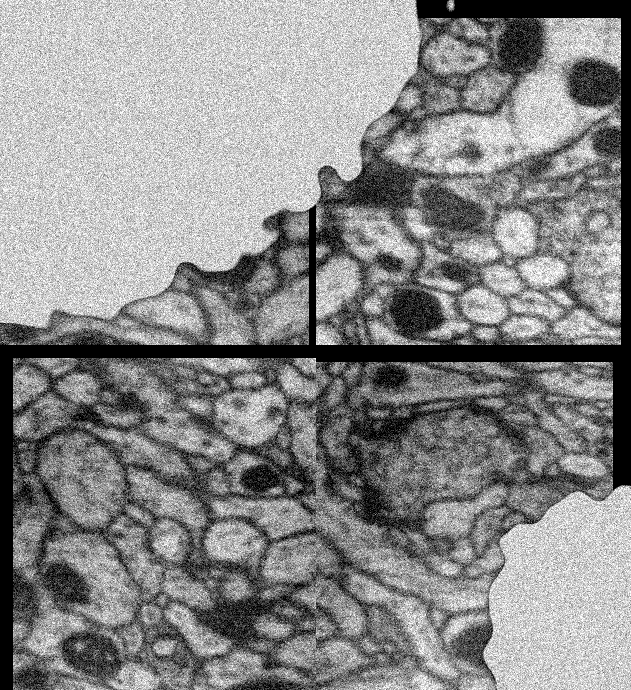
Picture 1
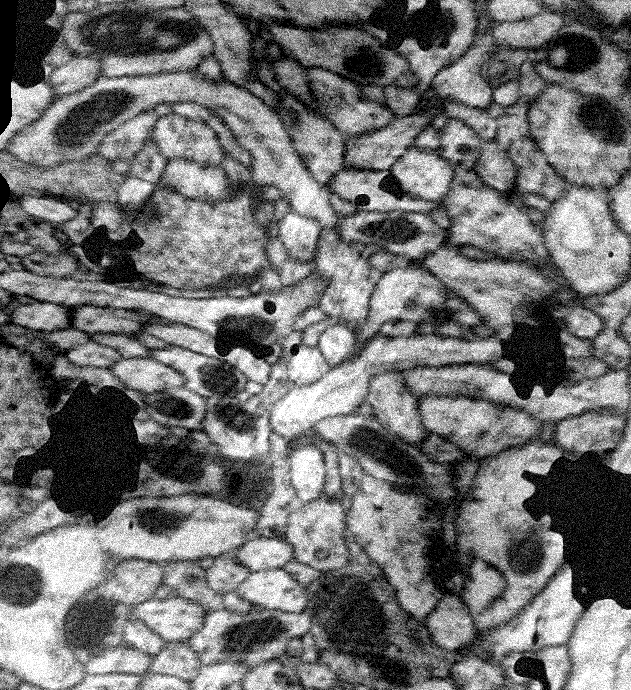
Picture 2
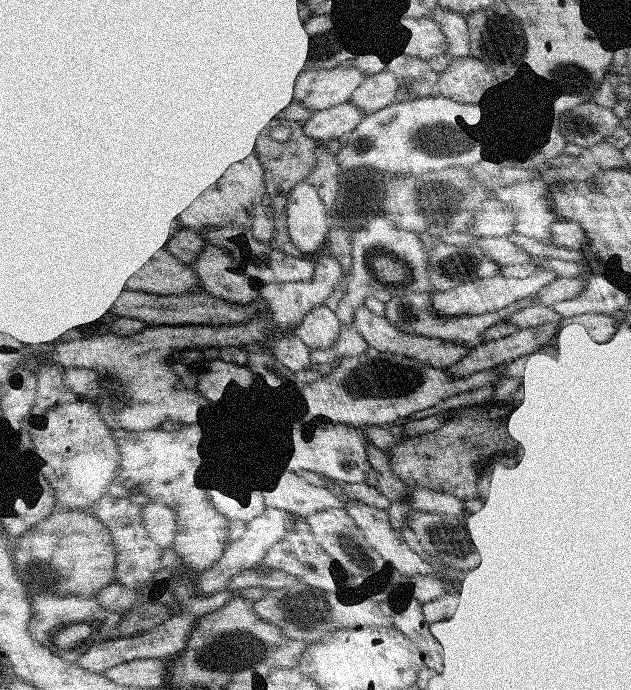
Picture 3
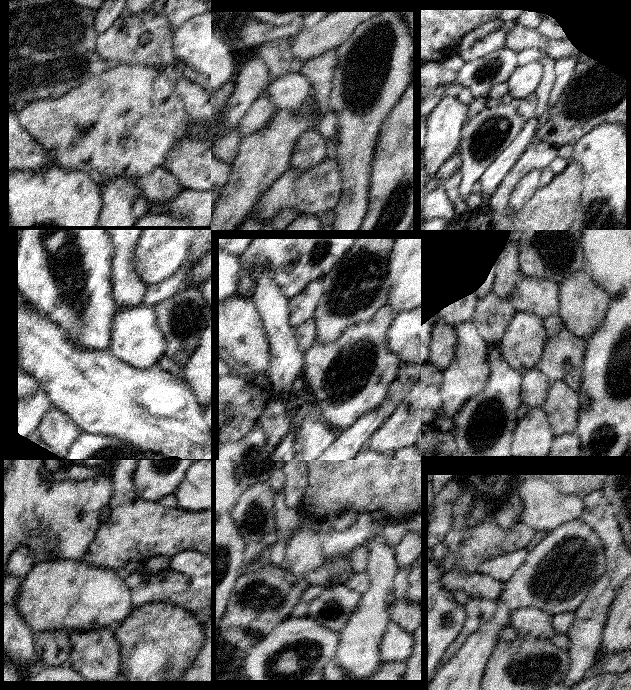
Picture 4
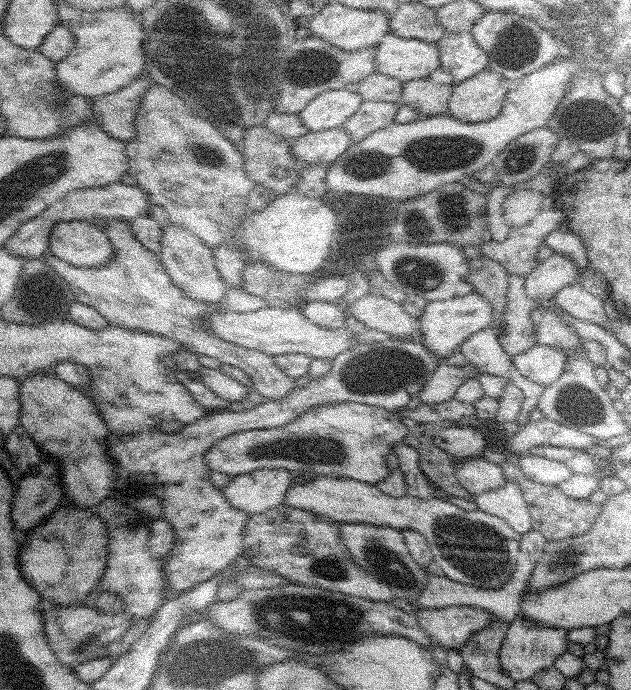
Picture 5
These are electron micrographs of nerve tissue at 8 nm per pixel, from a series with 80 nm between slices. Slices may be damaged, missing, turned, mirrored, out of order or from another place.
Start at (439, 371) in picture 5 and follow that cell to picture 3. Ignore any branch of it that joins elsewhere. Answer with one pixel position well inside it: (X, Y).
(495, 354)

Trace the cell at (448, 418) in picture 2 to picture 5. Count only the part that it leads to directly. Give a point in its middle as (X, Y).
(77, 242)

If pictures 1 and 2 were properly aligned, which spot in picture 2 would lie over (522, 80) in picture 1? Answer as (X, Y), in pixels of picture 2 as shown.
(89, 590)

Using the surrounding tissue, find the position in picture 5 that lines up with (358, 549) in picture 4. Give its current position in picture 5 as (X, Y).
(538, 257)

